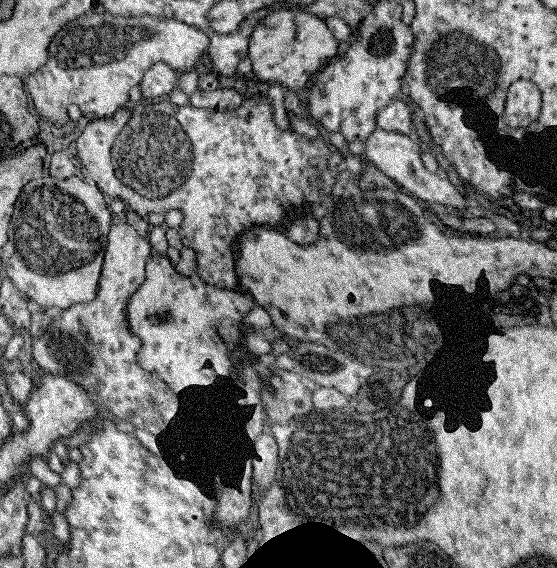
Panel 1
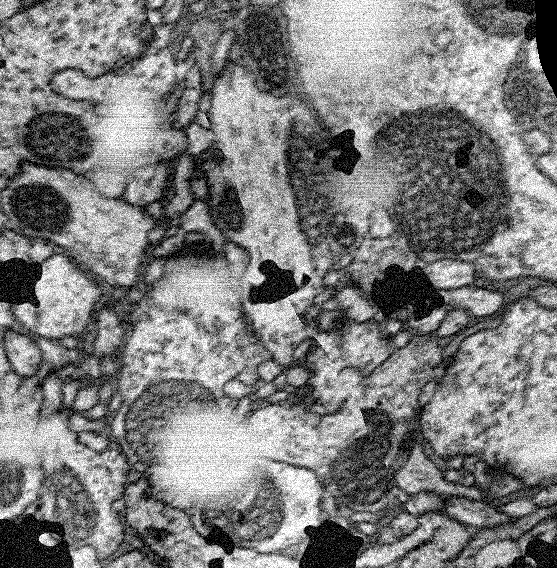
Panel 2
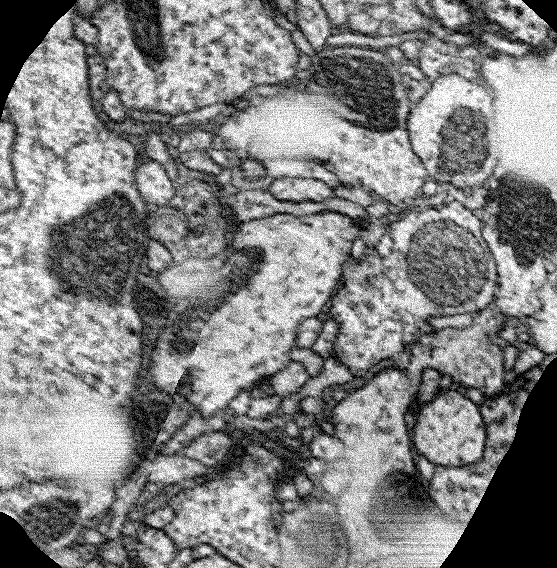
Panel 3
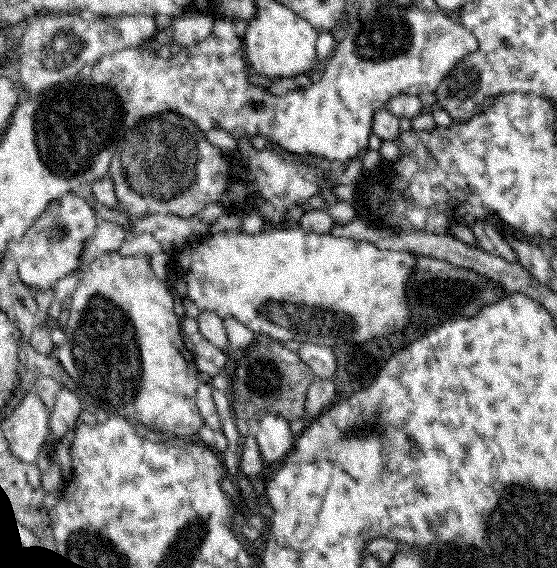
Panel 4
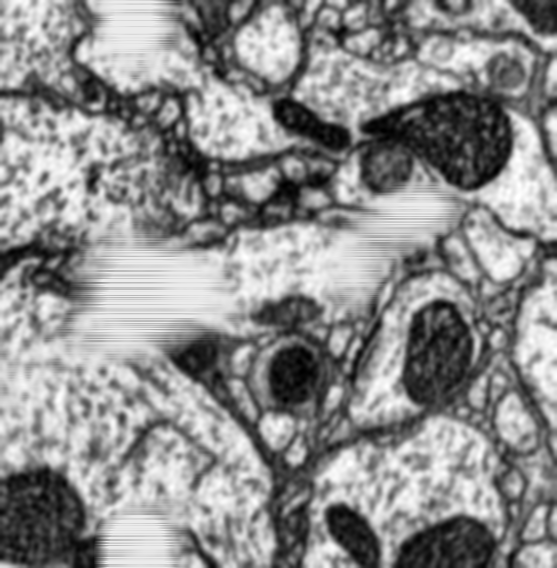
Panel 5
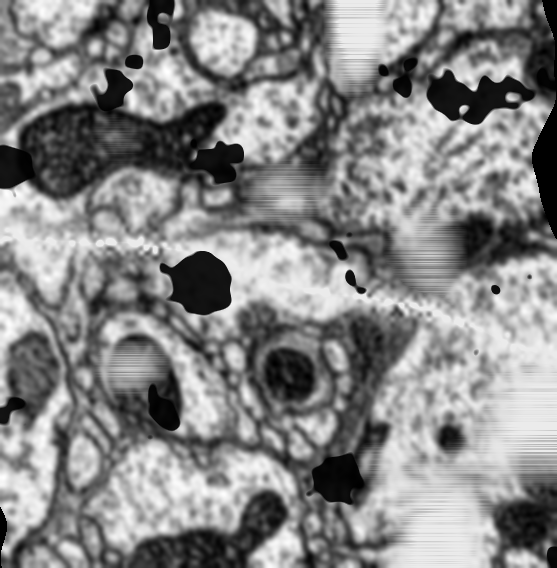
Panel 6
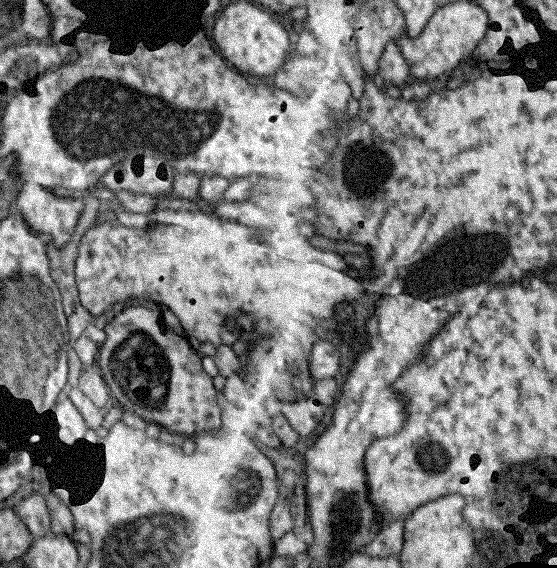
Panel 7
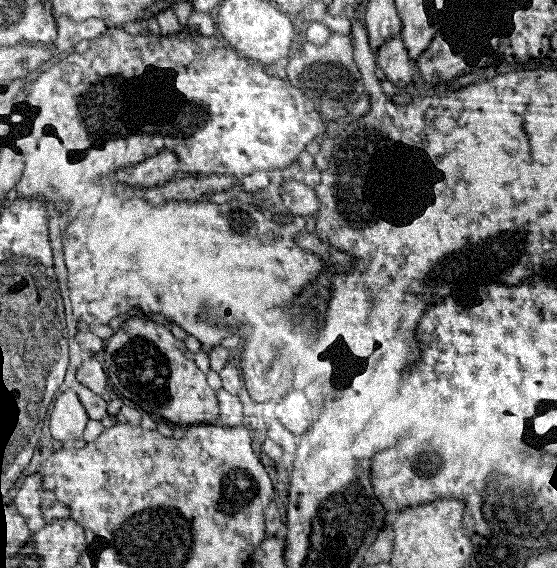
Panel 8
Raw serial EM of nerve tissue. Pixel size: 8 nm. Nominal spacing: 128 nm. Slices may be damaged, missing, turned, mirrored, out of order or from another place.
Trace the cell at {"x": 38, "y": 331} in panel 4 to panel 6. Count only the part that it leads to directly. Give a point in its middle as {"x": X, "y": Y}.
{"x": 85, "y": 375}

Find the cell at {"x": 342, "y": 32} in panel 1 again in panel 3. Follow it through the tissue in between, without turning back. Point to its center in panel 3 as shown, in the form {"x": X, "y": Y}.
{"x": 427, "y": 470}

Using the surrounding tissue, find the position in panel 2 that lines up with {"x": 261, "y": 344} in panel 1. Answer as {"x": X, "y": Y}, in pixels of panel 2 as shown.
{"x": 338, "y": 280}

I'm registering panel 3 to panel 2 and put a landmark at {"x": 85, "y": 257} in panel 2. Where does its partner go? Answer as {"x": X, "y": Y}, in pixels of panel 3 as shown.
{"x": 401, "y": 434}

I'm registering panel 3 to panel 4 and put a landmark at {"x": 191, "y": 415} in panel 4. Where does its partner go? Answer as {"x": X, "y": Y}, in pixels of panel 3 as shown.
{"x": 232, "y": 144}

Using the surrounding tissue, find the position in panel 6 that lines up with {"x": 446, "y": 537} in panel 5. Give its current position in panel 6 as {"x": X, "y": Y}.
{"x": 164, "y": 563}

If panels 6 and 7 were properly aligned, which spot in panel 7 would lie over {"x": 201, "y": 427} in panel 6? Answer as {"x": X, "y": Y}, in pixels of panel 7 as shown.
{"x": 182, "y": 420}

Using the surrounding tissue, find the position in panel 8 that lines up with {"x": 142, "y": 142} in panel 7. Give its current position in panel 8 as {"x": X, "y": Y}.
{"x": 151, "y": 133}

